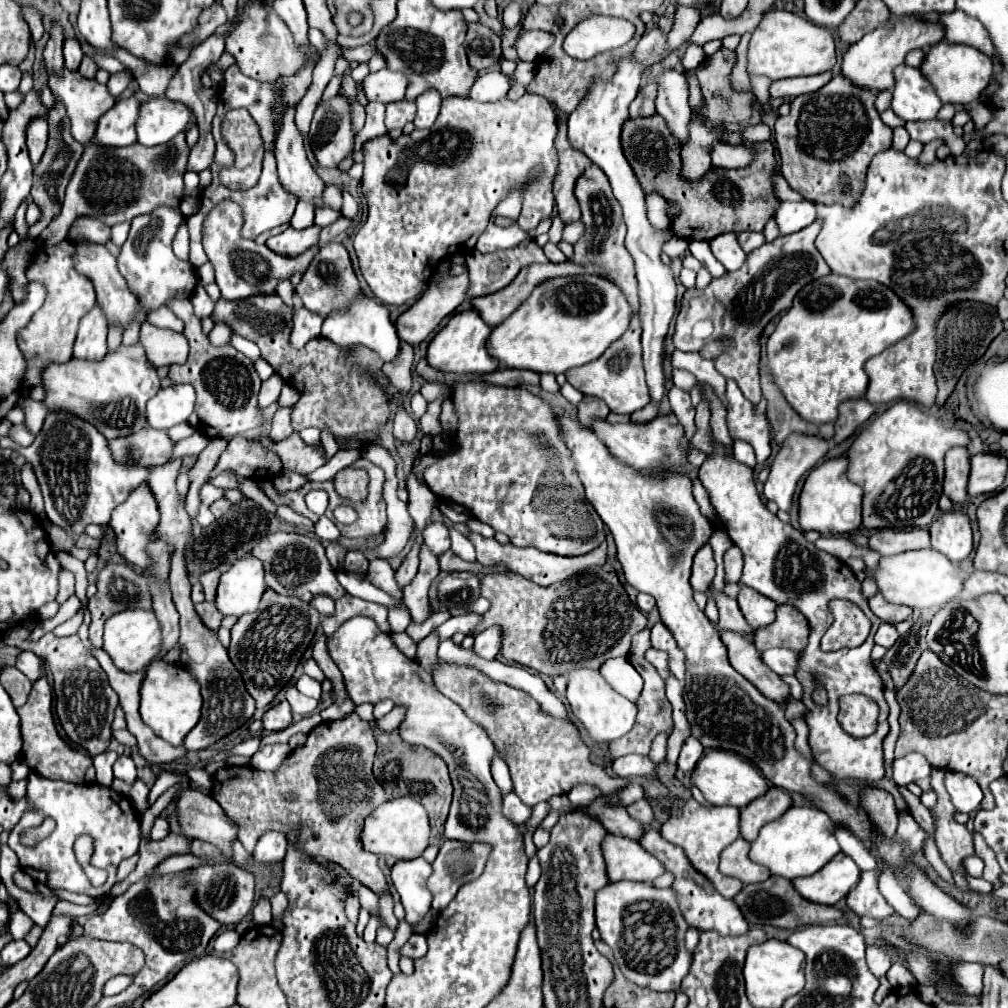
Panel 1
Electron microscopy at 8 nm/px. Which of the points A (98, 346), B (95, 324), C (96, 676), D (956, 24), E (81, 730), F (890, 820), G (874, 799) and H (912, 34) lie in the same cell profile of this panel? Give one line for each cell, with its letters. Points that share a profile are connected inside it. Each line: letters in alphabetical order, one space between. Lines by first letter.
A B
C E
D
F G
H

